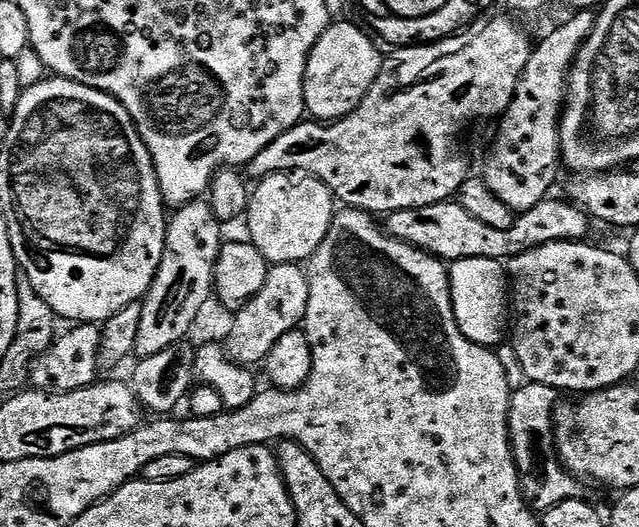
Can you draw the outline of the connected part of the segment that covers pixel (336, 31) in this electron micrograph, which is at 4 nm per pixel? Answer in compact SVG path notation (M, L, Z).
M334 22L309 54L305 70L306 112L323 123L347 117L361 104L375 77L379 77L382 62L383 55L377 52L376 45L355 24Z

